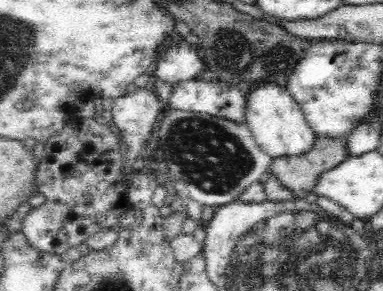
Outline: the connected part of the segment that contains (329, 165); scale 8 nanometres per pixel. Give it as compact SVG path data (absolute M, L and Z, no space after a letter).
M317 139L312 151L306 155L274 159L268 169L269 175L272 175L282 187L285 187L294 200L306 200L306 195L313 193L314 185L318 183L318 179L347 158L345 141L346 139Z

